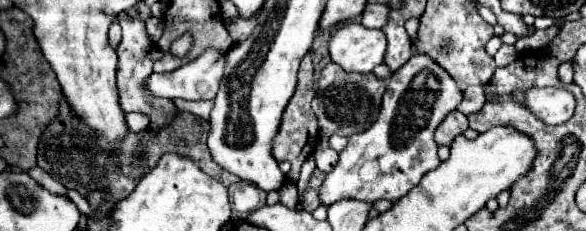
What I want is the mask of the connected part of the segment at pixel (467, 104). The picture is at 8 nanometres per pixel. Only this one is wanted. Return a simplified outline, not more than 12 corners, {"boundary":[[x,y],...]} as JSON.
{"boundary":[[482,87],[464,91],[458,111],[478,113],[484,103]]}

